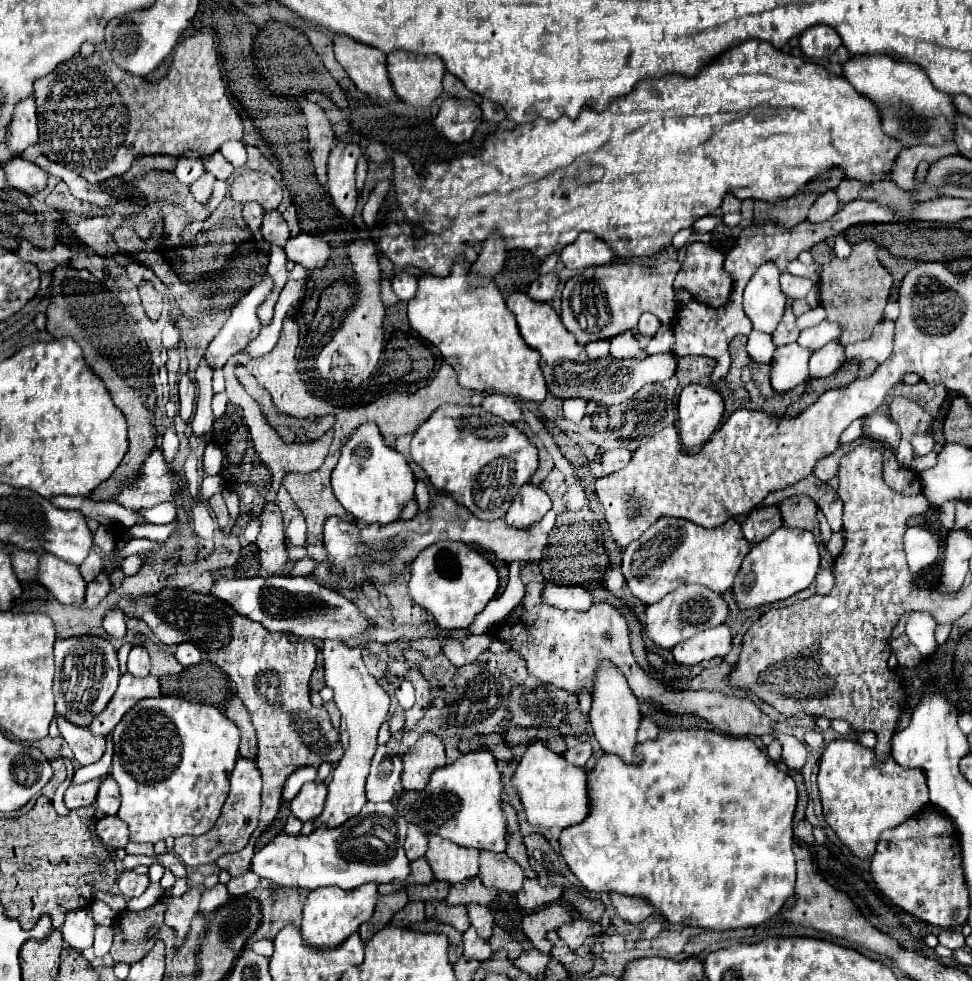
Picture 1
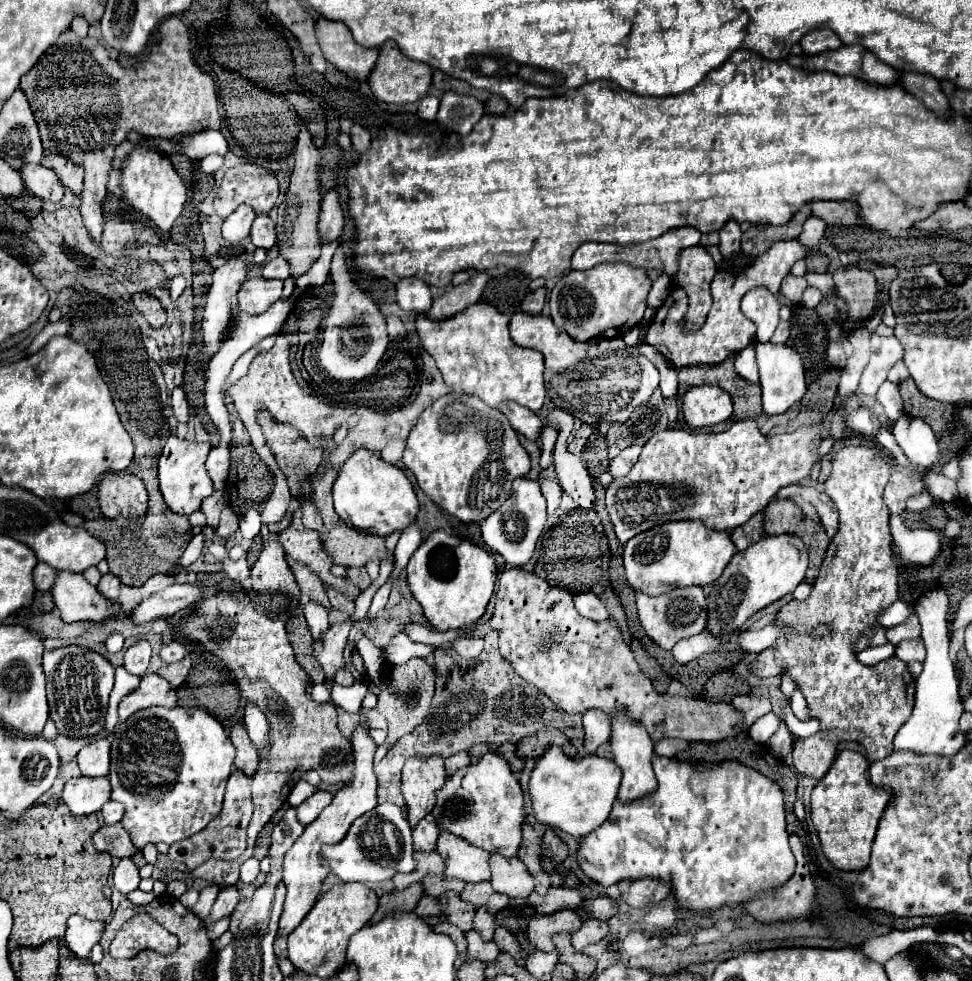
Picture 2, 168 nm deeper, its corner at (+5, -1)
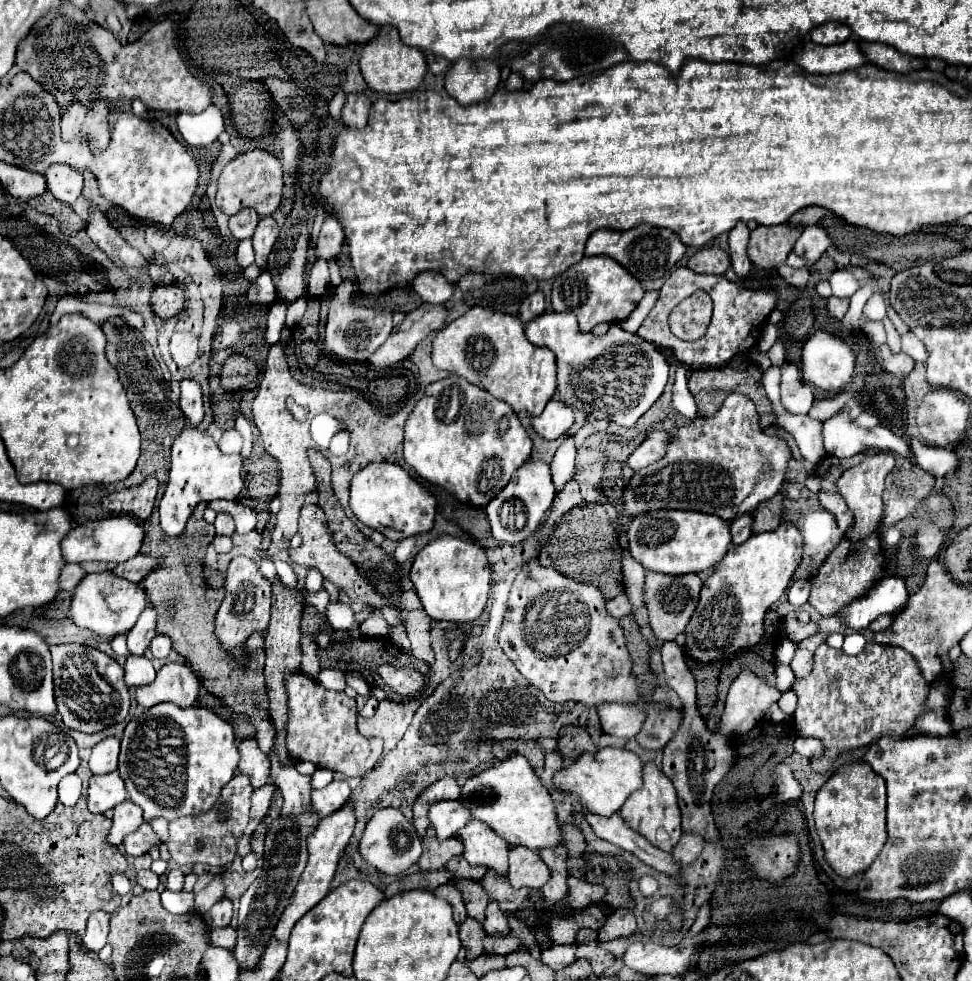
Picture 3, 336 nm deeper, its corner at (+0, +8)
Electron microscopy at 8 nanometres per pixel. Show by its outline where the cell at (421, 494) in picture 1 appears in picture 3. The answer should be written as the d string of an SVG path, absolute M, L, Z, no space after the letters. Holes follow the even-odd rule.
M372 611L372 615L360 625L360 633L364 637L388 637L388 631L390 631L390 625L386 623L380 611Z

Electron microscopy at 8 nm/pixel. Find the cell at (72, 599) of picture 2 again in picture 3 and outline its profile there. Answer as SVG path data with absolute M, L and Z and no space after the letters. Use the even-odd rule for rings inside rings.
M110 571L88 573L74 589L70 619L78 627L86 627L100 637L116 637L134 627L134 623L138 621L138 615L146 609L146 603L148 603L148 597L138 583L130 583L122 577L116 577Z

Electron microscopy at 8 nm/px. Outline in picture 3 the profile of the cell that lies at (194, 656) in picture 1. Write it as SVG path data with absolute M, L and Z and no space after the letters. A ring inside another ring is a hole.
M156 635L150 643L150 655L156 659L166 659L172 653L172 643L166 639L166 635Z

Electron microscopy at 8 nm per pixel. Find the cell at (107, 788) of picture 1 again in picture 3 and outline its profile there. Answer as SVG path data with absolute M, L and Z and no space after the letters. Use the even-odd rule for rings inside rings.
M126 801L126 803L118 805L118 807L114 807L112 813L114 813L114 815L112 815L114 825L112 825L112 829L110 829L108 841L110 841L112 845L120 845L122 839L124 839L124 835L128 835L130 831L138 829L138 825L144 821L144 819L142 819L142 809L140 809L136 803Z

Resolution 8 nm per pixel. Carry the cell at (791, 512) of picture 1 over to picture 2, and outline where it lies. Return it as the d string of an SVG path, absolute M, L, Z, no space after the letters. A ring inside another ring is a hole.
M771 500L769 506L765 508L765 518L763 518L763 530L765 534L777 536L785 532L795 532L799 536L805 536L805 528L801 526L801 510L797 508L795 502L791 500Z

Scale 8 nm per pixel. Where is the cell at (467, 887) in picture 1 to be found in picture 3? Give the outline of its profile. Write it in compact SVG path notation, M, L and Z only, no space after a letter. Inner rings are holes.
M488 871L480 879L480 885L490 895L490 899L494 899L494 901L500 903L502 911L506 911L506 913L512 913L512 911L520 909L524 897L528 895L528 889L514 889L508 883L508 879L504 875L498 875L496 871Z

